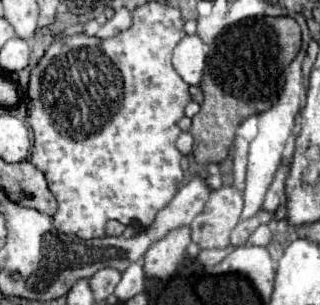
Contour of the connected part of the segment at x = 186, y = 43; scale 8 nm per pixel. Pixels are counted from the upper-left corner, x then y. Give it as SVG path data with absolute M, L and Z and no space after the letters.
M185 35L173 51L173 67L189 85L201 83L205 59L205 43L197 35Z

